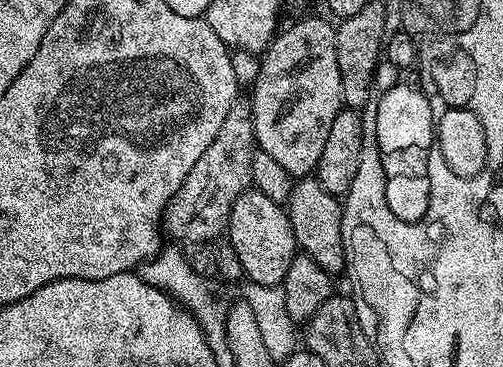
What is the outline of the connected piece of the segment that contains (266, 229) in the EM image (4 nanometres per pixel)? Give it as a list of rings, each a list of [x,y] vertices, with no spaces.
[[[247,189],[232,204],[225,234],[231,237],[230,249],[234,250],[237,260],[241,260],[244,275],[254,285],[282,287],[285,272],[289,272],[289,264],[293,264],[297,253],[293,228],[282,205],[269,200],[257,189]]]

